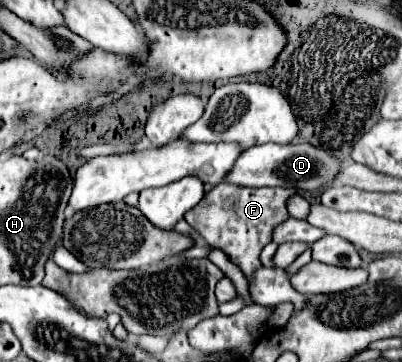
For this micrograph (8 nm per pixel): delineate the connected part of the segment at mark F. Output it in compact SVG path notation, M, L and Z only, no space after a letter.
M219 183L211 187L205 197L195 205L195 209L187 211L185 221L211 245L229 255L229 259L241 267L241 271L249 277L255 269L261 267L259 253L271 241L273 229L283 223L287 213L287 199L295 193L295 189L283 187L241 187L231 183Z

